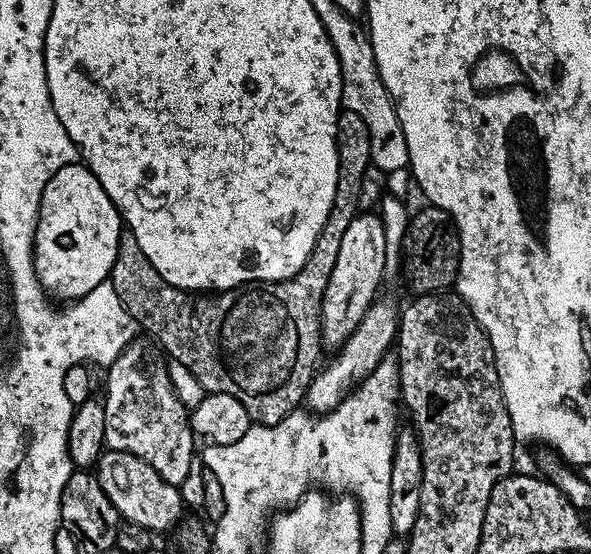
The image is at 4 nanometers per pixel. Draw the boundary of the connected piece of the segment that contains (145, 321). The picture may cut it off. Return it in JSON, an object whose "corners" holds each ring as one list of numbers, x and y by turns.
{"corners":[[345,110,337,119,337,153,339,182,331,214,327,214,327,222,303,270,299,270,299,274,286,280,247,284,239,288,228,288,226,292,208,294,185,292,182,288,171,286,171,282,163,279,159,270,155,270,155,266,147,262,147,254,139,250,139,242,135,242,133,232,122,231,119,238,115,262,109,275,115,294,119,294,119,302,123,302,123,306,137,325,144,331,146,328,154,336,152,339,159,345,160,351,174,365,177,363,177,366,189,370,206,393,218,392,231,394,231,398,239,398,254,425,274,424,294,411,304,401,305,391,309,389,309,384,319,368,317,359,320,358,321,352,323,353,321,342,323,294,327,290,327,282,331,282,331,270,335,270,339,246,343,243,343,233,347,231,347,226,351,226,360,209,359,194,363,172,371,165,370,135,366,123,358,114]]}

